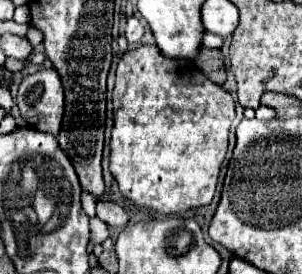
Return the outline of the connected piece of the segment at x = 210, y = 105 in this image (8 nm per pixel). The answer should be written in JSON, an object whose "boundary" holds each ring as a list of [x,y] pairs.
{"boundary":[[[140,45],[124,53],[116,69],[112,93],[114,127],[110,139],[110,173],[120,193],[132,203],[158,213],[182,213],[208,205],[216,191],[220,165],[228,149],[228,131],[234,119],[234,99],[220,85],[212,83],[186,59],[168,59],[156,45]]]}

